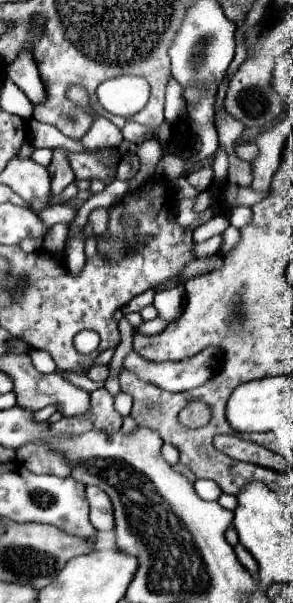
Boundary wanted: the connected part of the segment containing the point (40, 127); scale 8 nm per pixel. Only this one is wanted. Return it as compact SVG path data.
M34 119L28 121L28 127L30 127L30 136L26 139L26 143L24 143L18 154L21 158L30 157L36 147L48 147L48 149L64 147L64 149L70 149L74 153L88 151L88 149L84 149L80 145L80 141L68 139L66 135L56 131L56 127L50 127L48 124L34 121Z

